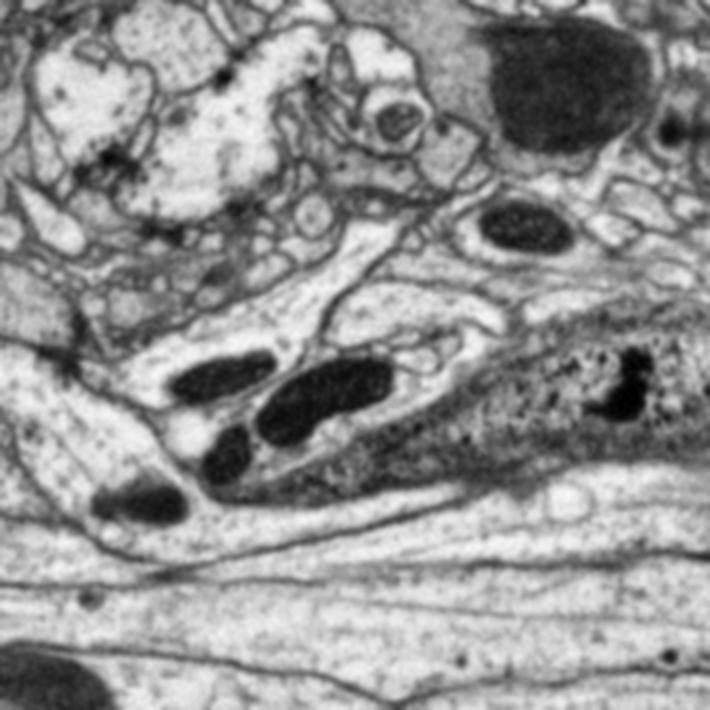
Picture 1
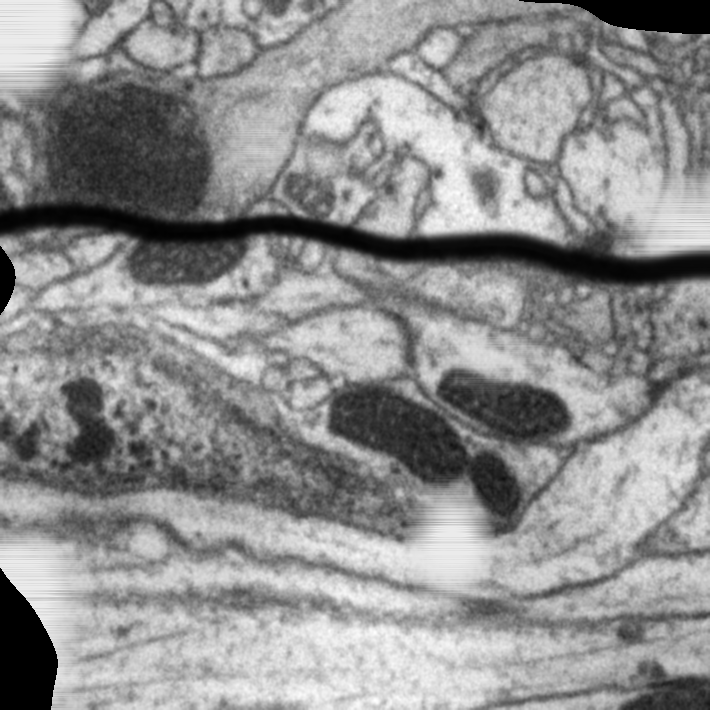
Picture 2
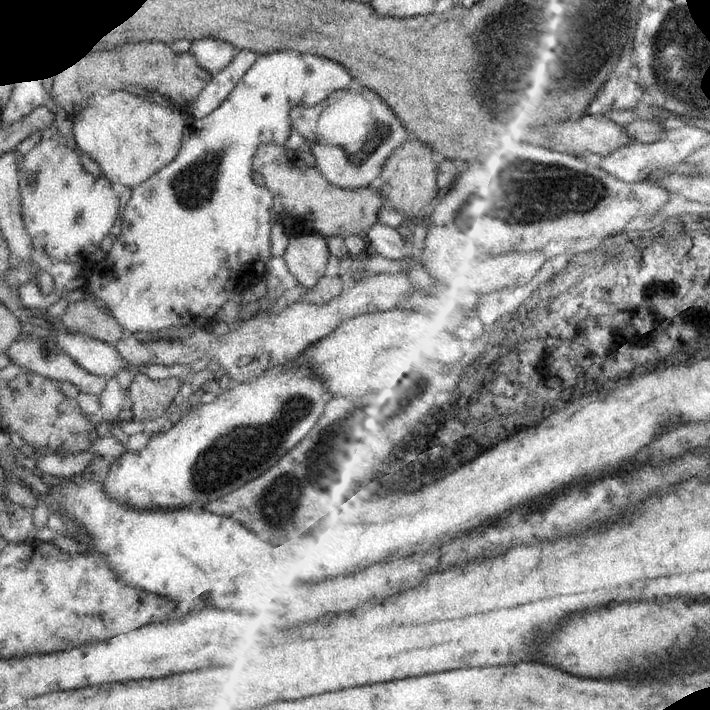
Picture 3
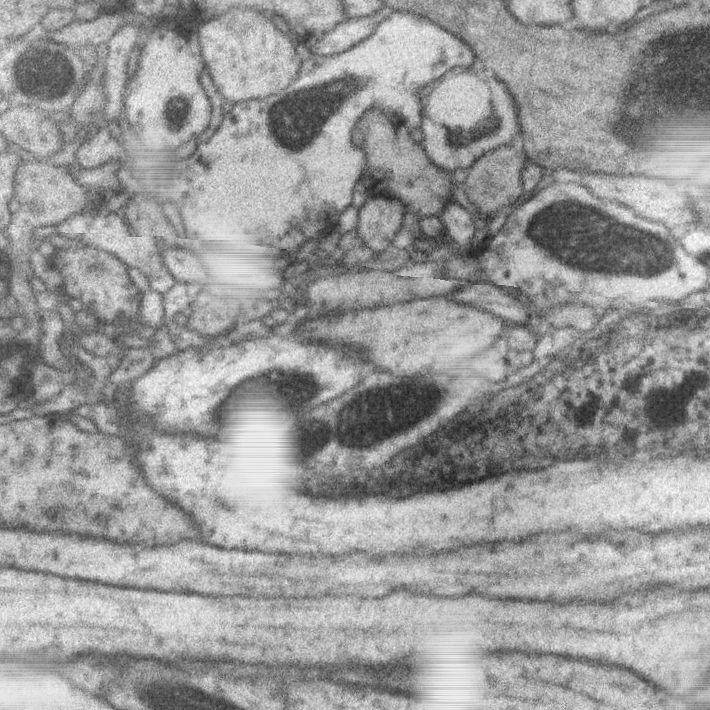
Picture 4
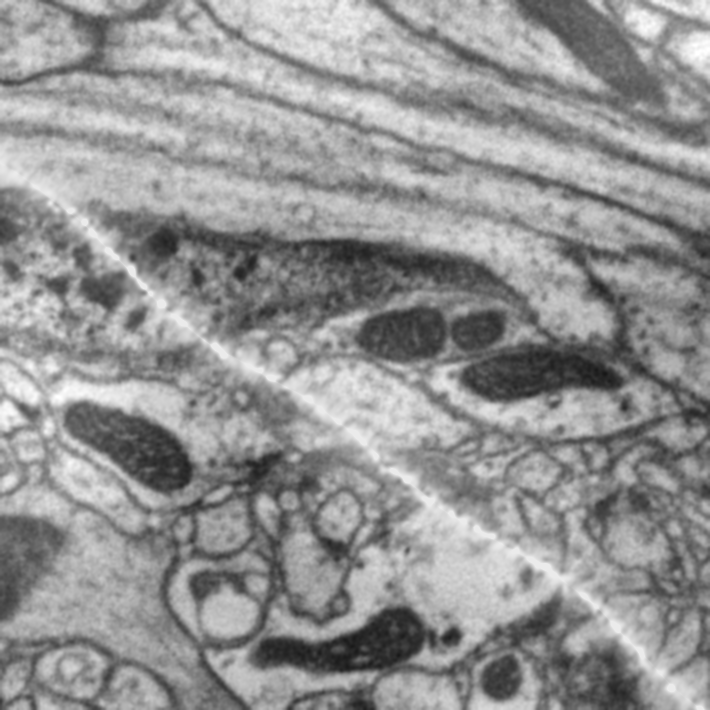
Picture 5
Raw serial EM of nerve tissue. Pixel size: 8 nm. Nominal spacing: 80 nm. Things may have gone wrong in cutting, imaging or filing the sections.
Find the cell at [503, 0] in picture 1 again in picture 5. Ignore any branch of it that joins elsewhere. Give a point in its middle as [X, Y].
[129, 691]

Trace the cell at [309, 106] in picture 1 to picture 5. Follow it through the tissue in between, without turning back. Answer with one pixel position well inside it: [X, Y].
[311, 568]

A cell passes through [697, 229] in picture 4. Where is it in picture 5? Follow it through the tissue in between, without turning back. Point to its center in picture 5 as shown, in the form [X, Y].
[6, 415]

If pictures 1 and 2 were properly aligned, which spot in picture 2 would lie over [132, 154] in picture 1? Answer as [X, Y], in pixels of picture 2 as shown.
[578, 230]

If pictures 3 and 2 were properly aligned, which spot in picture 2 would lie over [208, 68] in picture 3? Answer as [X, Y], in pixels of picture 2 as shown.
[440, 62]

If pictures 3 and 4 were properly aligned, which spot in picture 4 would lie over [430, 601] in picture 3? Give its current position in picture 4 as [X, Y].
[381, 610]

